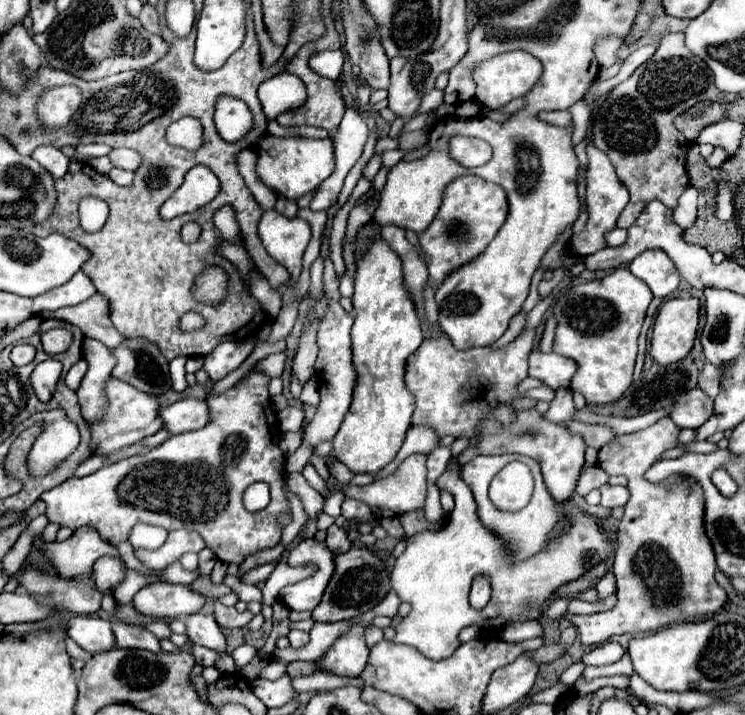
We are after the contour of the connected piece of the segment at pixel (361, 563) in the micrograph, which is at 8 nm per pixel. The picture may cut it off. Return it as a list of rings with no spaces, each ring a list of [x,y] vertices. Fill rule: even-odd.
[[[351,548],[345,554],[335,554],[335,572],[325,588],[323,600],[313,610],[311,618],[315,622],[337,622],[353,618],[379,604],[389,590],[391,590],[389,572],[385,570],[383,562],[377,556],[373,556],[367,548]]]

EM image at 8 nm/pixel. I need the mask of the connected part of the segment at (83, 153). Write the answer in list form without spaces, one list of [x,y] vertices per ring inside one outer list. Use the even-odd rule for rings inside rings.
[[[79,144],[79,146],[75,146],[75,156],[73,156],[73,160],[83,162],[85,158],[103,156],[103,154],[109,154],[109,152],[111,152],[111,148],[105,146],[105,144]]]

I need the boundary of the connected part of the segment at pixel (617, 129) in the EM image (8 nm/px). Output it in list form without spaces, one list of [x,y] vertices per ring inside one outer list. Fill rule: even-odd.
[[[683,34],[663,36],[653,58],[641,64],[631,78],[615,86],[593,112],[591,140],[609,156],[619,180],[631,194],[629,204],[617,220],[619,228],[629,228],[651,200],[661,200],[669,208],[675,208],[677,198],[689,186],[685,168],[689,142],[679,130],[675,130],[673,120],[697,102],[703,102],[707,96],[713,102],[725,102],[725,94],[713,84],[713,74],[707,64],[693,56],[683,40]]]

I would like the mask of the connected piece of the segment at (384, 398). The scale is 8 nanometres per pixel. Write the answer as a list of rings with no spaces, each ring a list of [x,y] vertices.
[[[381,238],[377,242],[373,242],[373,246],[367,250],[365,258],[357,262],[353,308],[355,308],[355,324],[351,330],[351,338],[353,338],[353,366],[357,372],[357,382],[355,382],[355,390],[353,390],[351,408],[349,408],[339,432],[333,438],[333,454],[339,462],[343,462],[355,474],[361,474],[361,472],[375,474],[395,458],[395,454],[399,452],[399,448],[405,440],[405,432],[411,426],[415,398],[411,396],[411,392],[407,392],[407,386],[405,386],[405,364],[407,364],[407,358],[423,342],[415,306],[403,286],[401,260],[395,252],[389,250],[387,242]]]

